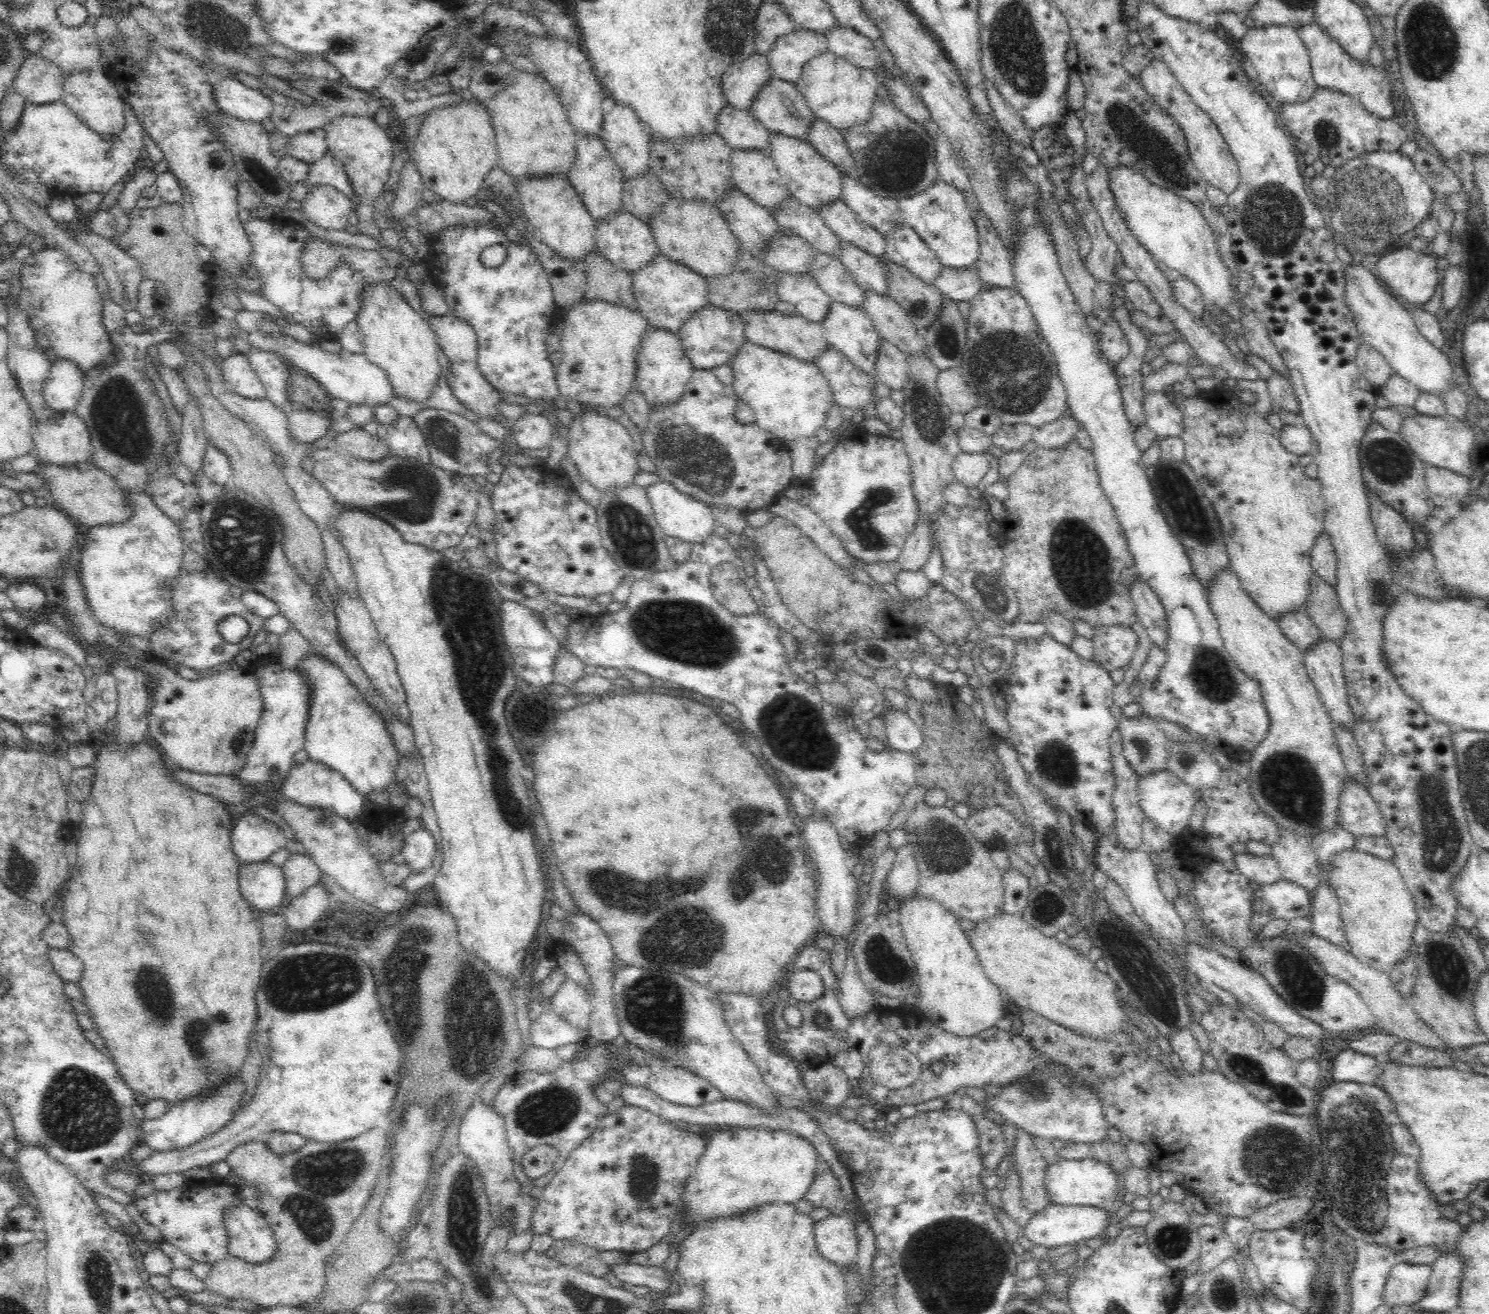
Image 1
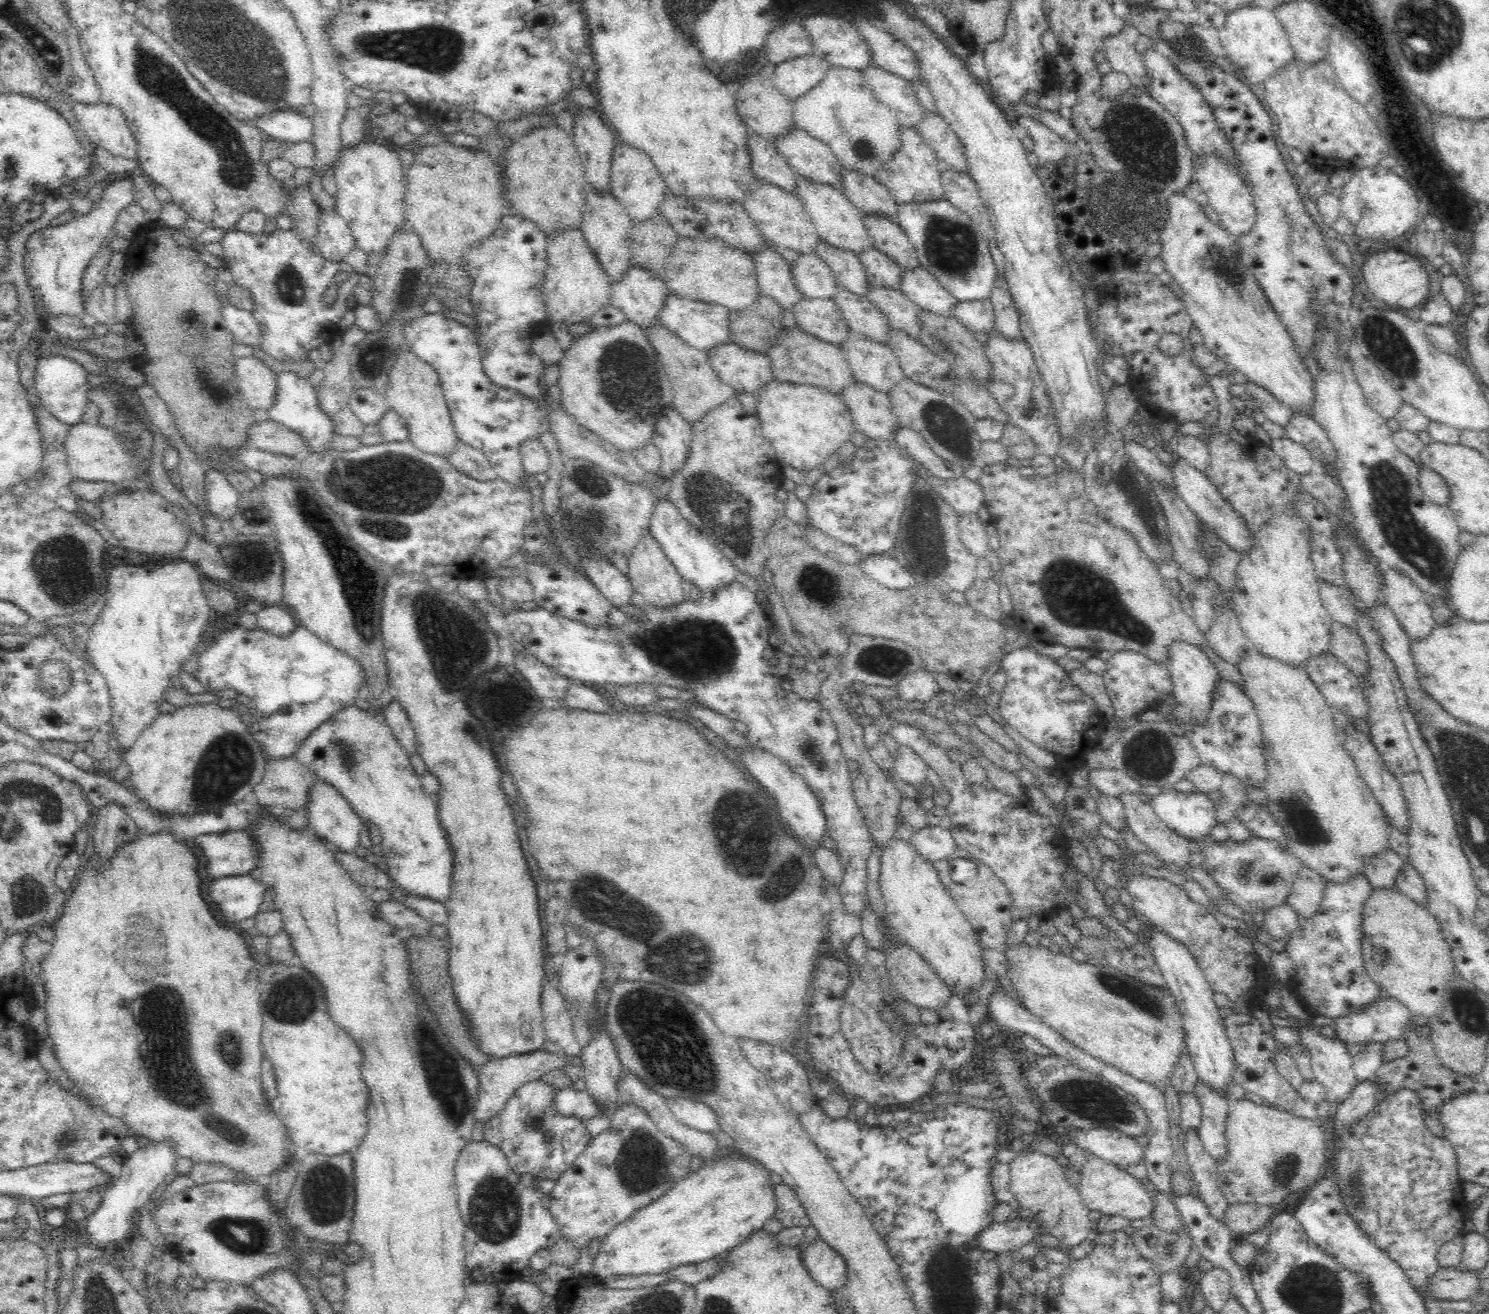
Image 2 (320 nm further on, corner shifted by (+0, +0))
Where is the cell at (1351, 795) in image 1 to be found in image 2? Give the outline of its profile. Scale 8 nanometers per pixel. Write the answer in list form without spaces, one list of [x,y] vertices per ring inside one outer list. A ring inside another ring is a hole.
[[[1389,848],[1381,852],[1378,858],[1366,863],[1365,878],[1374,891],[1397,890],[1396,881],[1402,872],[1402,866],[1404,866],[1402,858]]]

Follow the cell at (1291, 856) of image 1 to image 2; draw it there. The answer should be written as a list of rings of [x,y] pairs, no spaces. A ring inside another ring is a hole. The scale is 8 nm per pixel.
[[[1302,868],[1294,881],[1287,904],[1297,913],[1300,920],[1314,916],[1324,898],[1326,882],[1310,868]]]

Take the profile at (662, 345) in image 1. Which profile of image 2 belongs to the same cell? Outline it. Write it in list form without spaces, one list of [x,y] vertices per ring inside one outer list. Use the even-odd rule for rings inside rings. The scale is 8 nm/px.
[[[673,407],[668,408],[656,422],[652,443],[660,453],[662,463],[659,473],[665,482],[669,482],[687,462],[686,458],[692,448],[691,429],[691,425]]]

